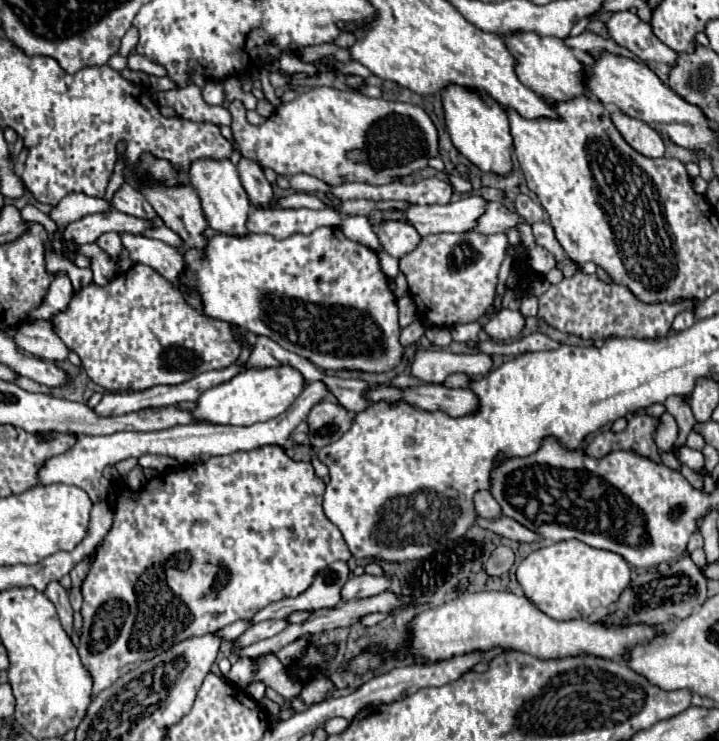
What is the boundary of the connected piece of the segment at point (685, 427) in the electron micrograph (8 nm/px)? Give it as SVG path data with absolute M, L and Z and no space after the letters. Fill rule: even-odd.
M669 396L669 398L665 400L665 408L667 408L669 414L675 416L677 426L679 426L679 438L677 438L677 442L675 442L675 448L677 448L677 446L685 444L685 438L687 438L687 434L693 430L693 426L697 424L697 420L693 418L693 412L691 412L687 400L681 398L681 396Z

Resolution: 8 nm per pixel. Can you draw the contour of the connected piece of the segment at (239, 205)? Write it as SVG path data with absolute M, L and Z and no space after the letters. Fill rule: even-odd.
M197 160L191 164L189 180L197 188L205 218L217 234L221 234L221 232L229 232L229 236L247 236L249 234L249 230L245 228L245 220L249 220L251 202L239 180L237 168L231 164L231 160Z

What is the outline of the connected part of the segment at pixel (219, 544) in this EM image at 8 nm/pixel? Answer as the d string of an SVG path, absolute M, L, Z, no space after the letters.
M265 446L249 452L233 452L229 456L215 456L203 464L191 464L171 472L161 472L151 480L147 480L135 498L131 496L129 488L115 484L111 494L111 500L115 500L113 526L107 532L105 542L99 546L95 560L89 568L89 574L81 586L83 634L79 640L79 656L81 656L81 664L89 668L89 676L93 676L93 696L109 688L127 670L135 668L145 660L151 660L155 654L169 650L173 644L179 644L181 640L189 640L189 636L205 636L205 632L217 632L237 620L249 620L255 612L259 612L267 604L283 598L293 598L305 592L309 584L313 584L317 572L325 570L331 562L337 560L347 562L351 558L351 552L339 528L323 512L323 494L325 494L325 482L315 474L311 462L297 462L289 458L281 446Z

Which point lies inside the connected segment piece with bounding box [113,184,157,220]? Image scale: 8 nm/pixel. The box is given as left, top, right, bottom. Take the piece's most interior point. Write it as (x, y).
(129, 200)

